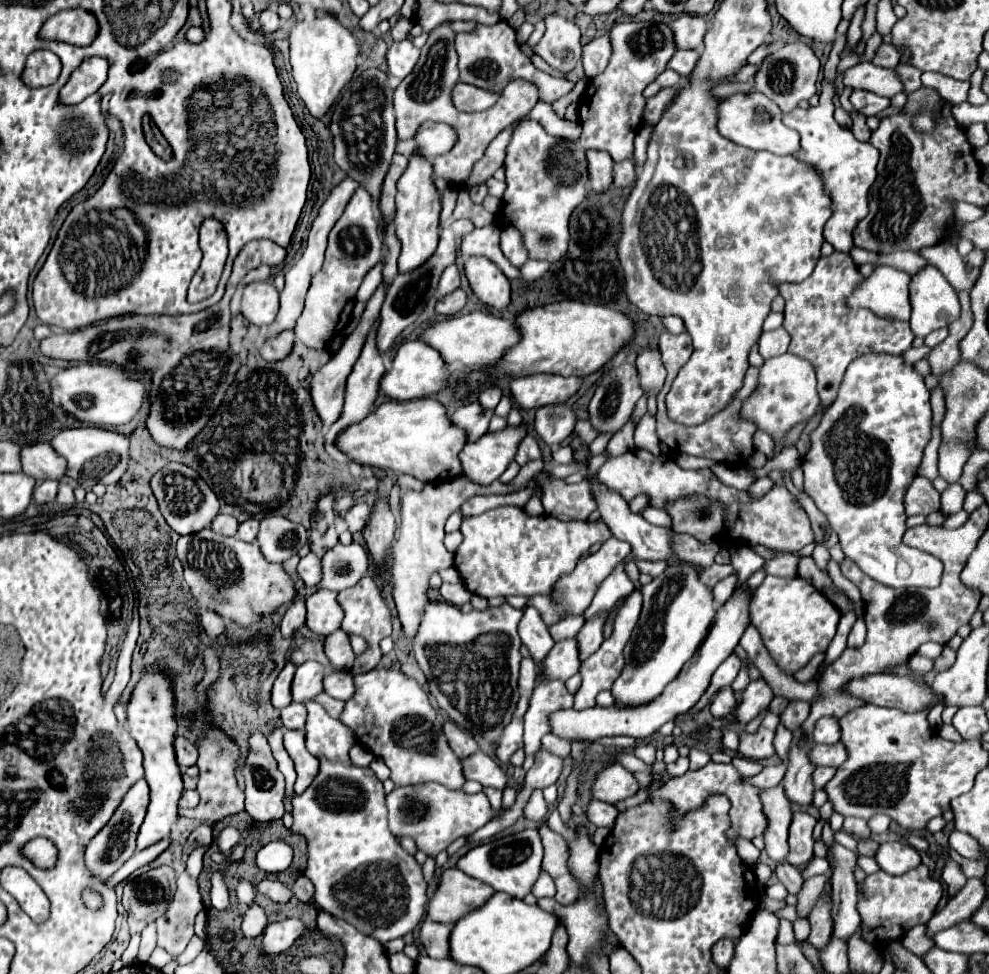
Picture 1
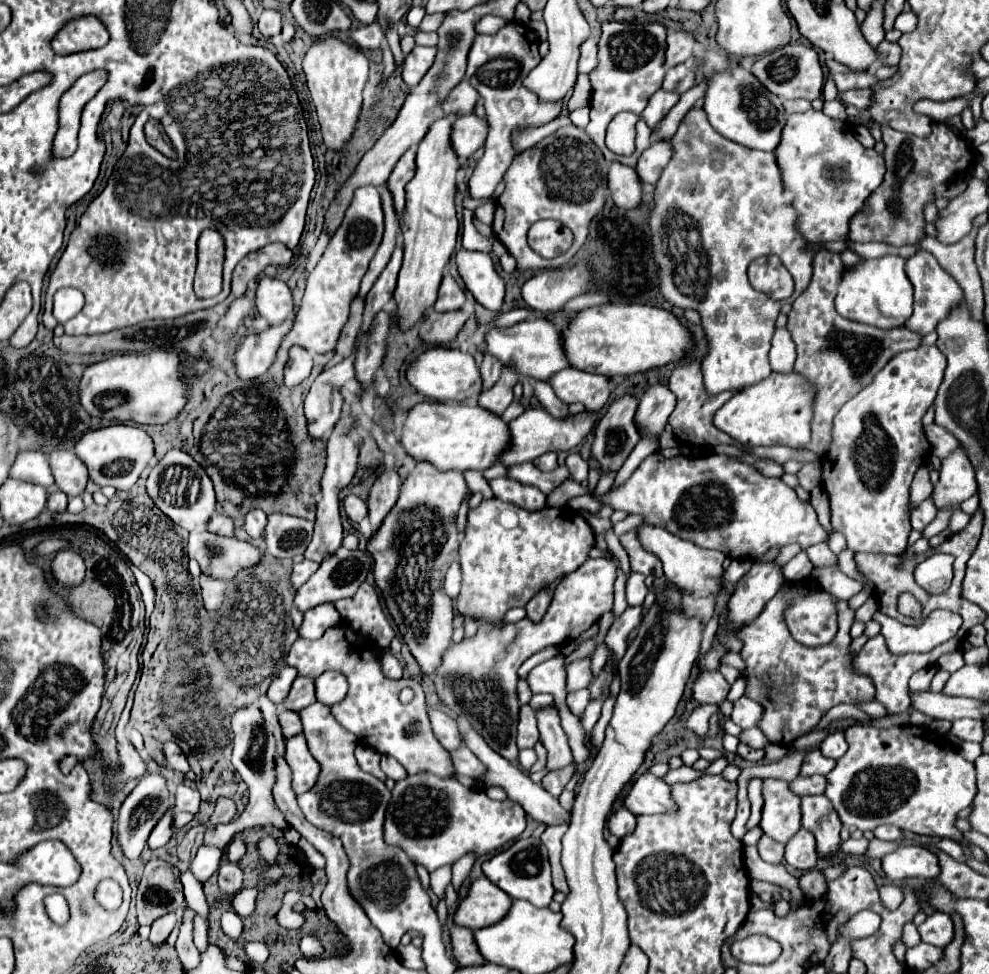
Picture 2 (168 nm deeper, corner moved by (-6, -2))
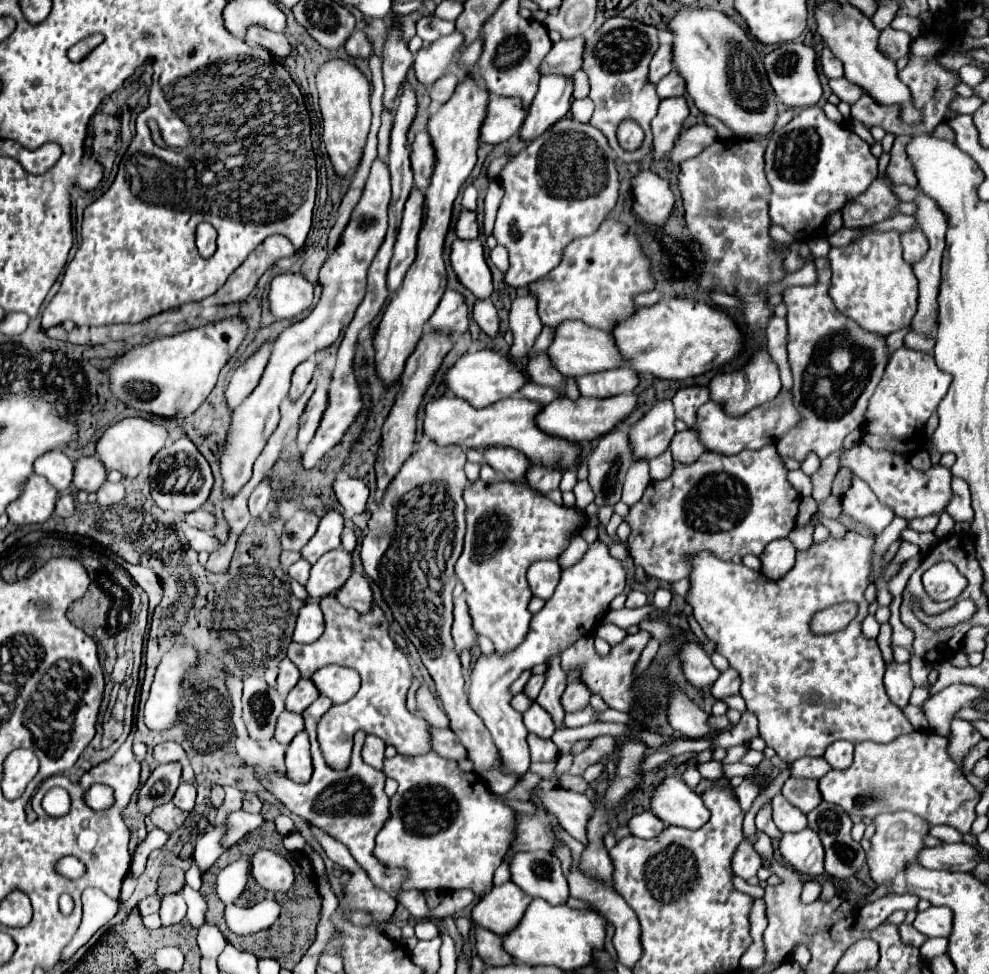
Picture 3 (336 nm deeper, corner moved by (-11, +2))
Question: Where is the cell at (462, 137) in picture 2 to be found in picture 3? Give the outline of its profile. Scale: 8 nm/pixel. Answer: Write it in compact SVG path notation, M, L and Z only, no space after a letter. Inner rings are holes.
M490 98L488 112L484 124L480 128L480 142L498 144L514 136L526 114L520 100L506 100L506 98Z

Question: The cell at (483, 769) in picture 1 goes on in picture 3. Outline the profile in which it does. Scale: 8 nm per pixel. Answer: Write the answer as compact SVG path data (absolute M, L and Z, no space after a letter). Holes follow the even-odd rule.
M430 728L430 734L432 734L432 748L438 756L444 756L454 762L468 758L466 748L462 748L460 740L456 740L456 734L450 728L444 728L444 730Z

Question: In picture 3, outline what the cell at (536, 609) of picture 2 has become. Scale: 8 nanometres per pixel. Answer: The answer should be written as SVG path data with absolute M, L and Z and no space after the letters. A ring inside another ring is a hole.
M550 560L534 562L528 568L528 582L530 582L530 590L532 590L534 596L548 600L554 594L556 584L560 582L558 562L550 562Z

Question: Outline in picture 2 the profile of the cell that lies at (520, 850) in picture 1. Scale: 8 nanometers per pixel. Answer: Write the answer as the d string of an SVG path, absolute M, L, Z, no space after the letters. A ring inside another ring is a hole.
M523 838L517 840L511 848L495 854L491 860L487 860L483 864L483 872L485 876L499 886L503 892L507 892L513 900L521 898L521 900L529 900L531 904L543 908L549 906L555 894L555 888L551 884L551 866L549 866L549 858L547 858L547 848L543 848L539 838Z

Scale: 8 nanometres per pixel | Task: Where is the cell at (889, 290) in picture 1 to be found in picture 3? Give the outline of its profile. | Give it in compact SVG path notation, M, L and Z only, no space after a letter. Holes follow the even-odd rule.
M866 232L860 240L848 246L832 248L830 266L830 296L844 316L882 336L888 336L912 322L918 306L918 280L912 266L902 260L898 232Z

